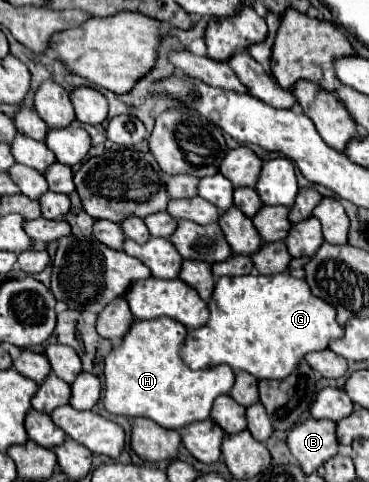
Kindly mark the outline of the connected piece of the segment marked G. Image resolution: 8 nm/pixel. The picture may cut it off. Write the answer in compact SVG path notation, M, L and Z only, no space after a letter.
M289 272L271 274L271 276L223 276L215 282L213 296L207 304L209 320L201 328L189 328L183 346L179 348L181 360L191 370L211 368L217 364L229 364L233 370L245 370L255 378L273 378L283 380L295 368L295 364L303 362L303 356L313 350L325 350L329 340L341 338L343 328L335 320L335 308L325 300L319 300L311 294L305 280L293 278Z

